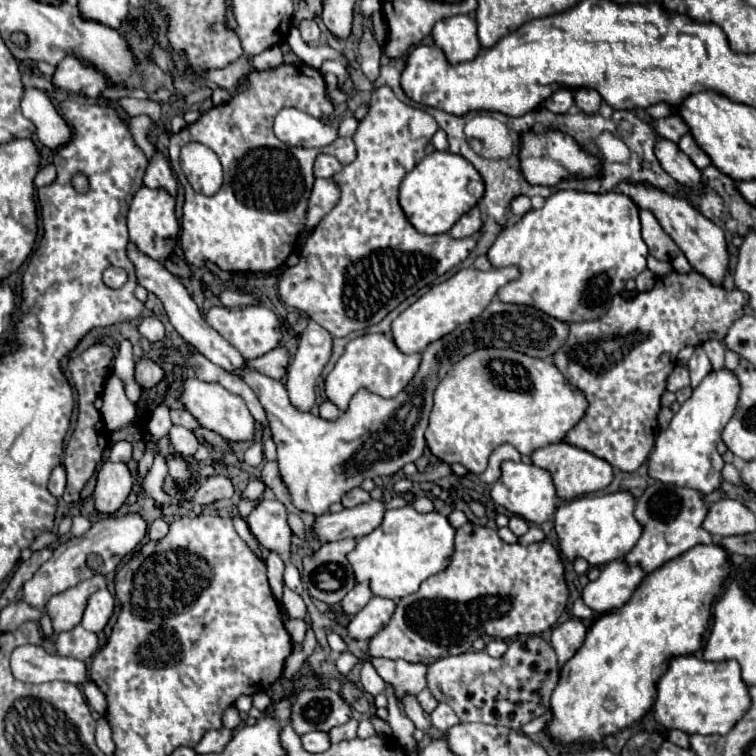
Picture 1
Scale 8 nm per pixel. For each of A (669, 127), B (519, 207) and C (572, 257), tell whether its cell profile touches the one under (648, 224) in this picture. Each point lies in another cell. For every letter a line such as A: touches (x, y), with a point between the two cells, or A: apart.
A: apart
B: apart
C: touches (641, 233)

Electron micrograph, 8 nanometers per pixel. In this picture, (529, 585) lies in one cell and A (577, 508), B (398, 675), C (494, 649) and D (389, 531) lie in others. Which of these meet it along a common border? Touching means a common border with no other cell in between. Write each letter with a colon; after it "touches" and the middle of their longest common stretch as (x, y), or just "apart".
A: touches (562, 555)
B: touches (399, 658)
C: touches (497, 637)
D: touches (434, 573)

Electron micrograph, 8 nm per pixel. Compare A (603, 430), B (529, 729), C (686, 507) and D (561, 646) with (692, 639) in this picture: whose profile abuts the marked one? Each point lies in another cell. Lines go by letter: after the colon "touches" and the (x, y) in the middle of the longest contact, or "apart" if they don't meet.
A: apart
B: touches (549, 718)
C: touches (680, 555)
D: touches (577, 648)

